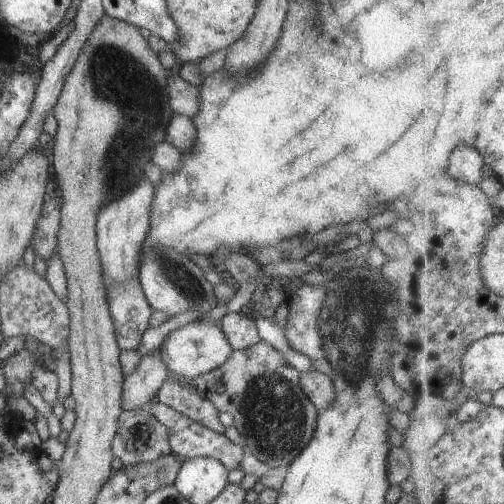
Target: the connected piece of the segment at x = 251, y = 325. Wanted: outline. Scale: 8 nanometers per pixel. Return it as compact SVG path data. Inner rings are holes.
M228 313L222 318L220 327L234 350L246 350L261 341L256 323L248 316Z

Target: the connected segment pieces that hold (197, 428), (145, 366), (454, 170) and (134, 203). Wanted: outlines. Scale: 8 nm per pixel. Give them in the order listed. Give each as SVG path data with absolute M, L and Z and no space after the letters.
M164 403L154 404L152 413L168 429L171 452L178 455L182 460L212 457L222 462L229 470L241 468L242 458L248 454L245 446L230 441L222 431L213 431L206 426L202 426L202 424L194 422L189 416L184 416L181 412Z
M160 352L141 356L140 368L136 368L123 382L123 410L140 410L158 394L159 388L169 377Z
M464 146L456 150L456 154L452 156L450 173L458 182L479 186L479 183L484 180L482 178L484 166L486 166L486 161L481 152L472 146Z
M145 177L124 198L104 204L97 216L97 248L102 278L107 290L107 302L117 344L121 350L138 351L143 334L149 329L153 313L140 284L139 255L143 249L144 236L148 236L150 228L150 202L154 196L154 188L155 185Z

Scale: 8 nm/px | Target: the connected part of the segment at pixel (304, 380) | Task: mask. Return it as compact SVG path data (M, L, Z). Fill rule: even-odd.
M314 368L310 372L301 373L299 383L317 410L328 408L336 396L331 377Z

